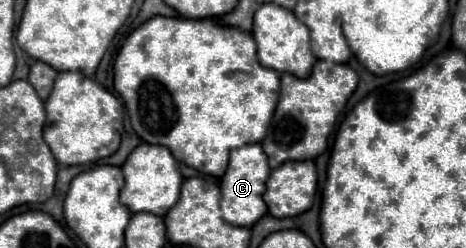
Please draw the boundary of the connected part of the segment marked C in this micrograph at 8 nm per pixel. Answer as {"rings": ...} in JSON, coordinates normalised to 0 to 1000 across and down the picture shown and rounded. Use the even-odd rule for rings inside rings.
{"rings":[[[556,577],[521,585],[496,609],[491,673],[483,706],[474,714],[474,875],[479,891],[496,907],[513,907],[513,915],[543,915],[547,891],[556,891],[573,859],[564,778],[569,778],[569,730],[577,698],[582,681],[573,665],[573,633]]]}

